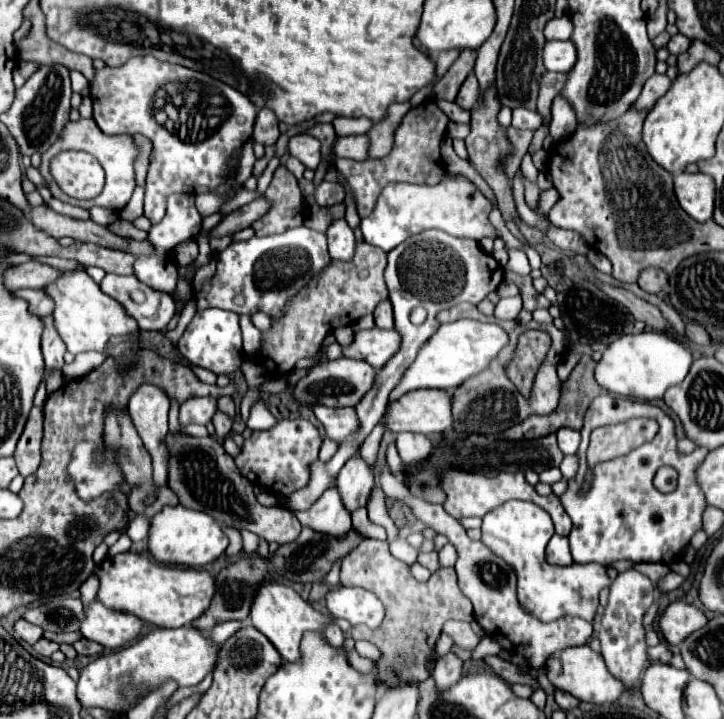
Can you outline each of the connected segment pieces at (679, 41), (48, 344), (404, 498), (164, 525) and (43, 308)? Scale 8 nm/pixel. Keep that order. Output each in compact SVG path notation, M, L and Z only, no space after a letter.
M675 34L675 36L669 40L667 48L669 48L671 54L683 54L683 52L689 48L689 44L691 44L691 38L687 38L687 36L683 36L683 34Z
M53 316L43 318L45 322L45 332L41 338L41 348L43 348L43 356L45 356L45 366L47 368L63 368L63 354L65 354L65 342L61 340L61 336L55 330L53 324Z
M407 488L401 494L401 502L409 506L409 510L413 512L413 516L417 520L421 520L425 526L433 528L435 532L445 534L449 538L449 542L457 548L459 558L455 564L455 572L459 578L459 588L473 602L475 620L485 630L485 636L499 642L503 650L523 656L527 660L529 668L539 670L545 664L545 660L549 658L549 654L553 654L555 650L569 648L569 646L585 646L589 642L589 638L593 634L593 626L591 626L591 622L585 622L583 618L559 618L557 622L541 624L541 620L537 620L529 612L525 612L521 608L521 604L517 602L517 594L515 594L517 578L515 578L513 568L505 560L491 554L491 550L483 542L469 540L465 528L453 516L449 516L441 504L429 504L423 498L419 498L413 490L407 490Z
M163 506L161 512L157 512L151 518L151 526L149 526L149 552L151 556L161 562L161 564L177 564L177 566L189 566L189 568L201 568L205 564L215 562L227 548L229 540L223 534L221 526L205 512L197 512L197 510L189 510L185 506Z
M17 290L15 296L29 302L29 310L37 316L49 316L53 312L53 298L45 290Z

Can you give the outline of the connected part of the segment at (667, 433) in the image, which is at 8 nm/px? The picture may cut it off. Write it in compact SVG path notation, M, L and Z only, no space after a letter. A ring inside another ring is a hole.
M601 394L589 406L579 446L579 472L569 480L569 490L561 496L567 514L573 520L573 530L569 534L573 560L579 564L599 562L613 564L617 560L633 562L673 562L681 558L683 548L689 544L691 536L701 528L701 516L707 506L705 496L697 484L697 468L705 460L707 450L697 448L693 454L679 454L673 430L673 420L657 406L649 402L639 402L633 398L615 398L611 394ZM631 418L653 418L659 424L657 436L629 452L627 456L615 458L611 462L601 462L593 468L591 488L581 492L583 478L589 470L585 452L589 446L589 436L597 426L619 424ZM661 466L673 466L679 474L677 488L669 494L659 492L653 486L653 476Z

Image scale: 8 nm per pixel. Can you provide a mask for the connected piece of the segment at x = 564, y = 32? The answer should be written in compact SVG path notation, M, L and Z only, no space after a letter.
M567 14L561 18L553 18L545 26L545 38L547 40L569 40L571 34L573 34L573 22Z

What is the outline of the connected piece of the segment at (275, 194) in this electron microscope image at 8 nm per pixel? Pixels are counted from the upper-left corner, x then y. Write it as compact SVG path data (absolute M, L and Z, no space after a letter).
M279 166L273 172L273 180L265 192L265 198L271 202L271 208L265 216L251 224L255 236L283 234L289 228L303 224L305 198L299 190L297 178L285 166Z

